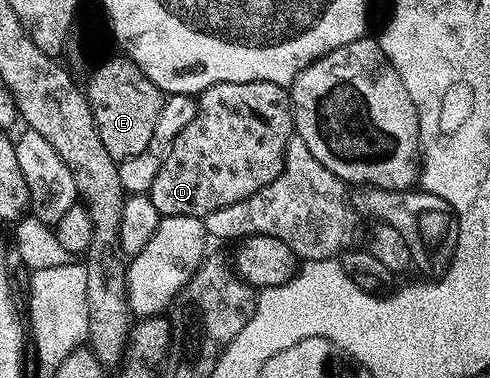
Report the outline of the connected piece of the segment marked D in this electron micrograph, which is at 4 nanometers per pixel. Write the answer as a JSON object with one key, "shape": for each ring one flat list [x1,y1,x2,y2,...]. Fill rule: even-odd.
{"shape":[[266,81,219,83,203,90,196,98,196,103,197,110,191,119,191,123,187,123,187,127,183,127,183,131,179,131,179,135,173,140,173,146,169,148,169,152,165,154,163,163,159,167,159,175,155,175,155,183,151,183,149,188,148,195,151,203,155,203,155,211,159,211,162,217,199,217,203,219,211,211,227,207,231,203,239,203,243,199,255,195,255,191,267,187,267,183,271,183,271,179,275,179,279,175,279,171,283,171,287,143,295,135,293,104,289,101,289,89,283,85,267,83]]}

